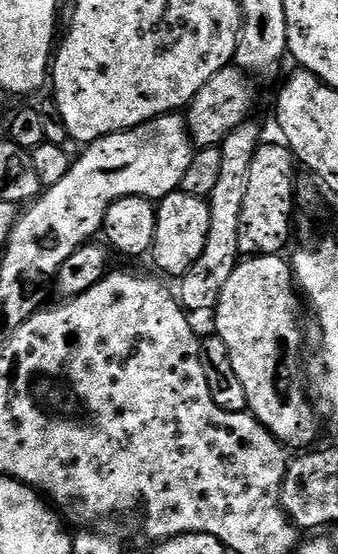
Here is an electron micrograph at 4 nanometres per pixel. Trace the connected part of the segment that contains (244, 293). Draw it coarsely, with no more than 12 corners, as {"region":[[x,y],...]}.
{"region":[[281,255],[238,260],[212,314],[248,412],[312,446],[301,309]]}

